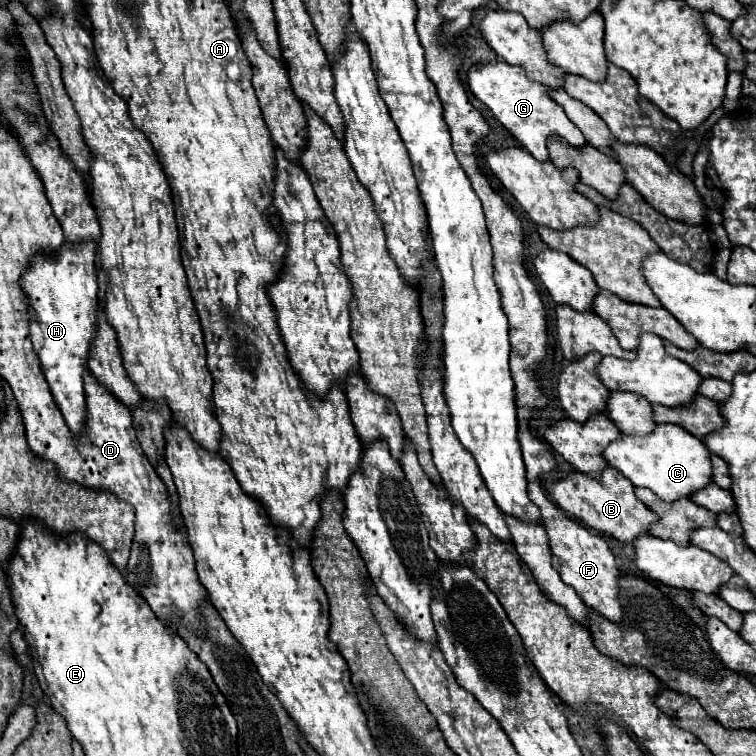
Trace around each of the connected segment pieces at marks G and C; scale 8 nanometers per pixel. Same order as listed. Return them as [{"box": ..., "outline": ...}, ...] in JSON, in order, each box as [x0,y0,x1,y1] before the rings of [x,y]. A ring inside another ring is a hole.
[{"box":[468,62,586,160],"outline":[[[490,62],[484,66],[474,66],[468,72],[468,84],[472,94],[492,110],[492,114],[502,122],[502,126],[510,130],[512,136],[520,142],[520,146],[526,148],[532,156],[536,156],[536,160],[550,160],[546,146],[548,138],[552,136],[566,140],[566,144],[572,144],[576,148],[586,144],[584,134],[566,116],[562,106],[552,100],[550,88],[528,80],[526,72],[520,66],[510,66],[506,62]]]},{"box":[604,424,712,502],"outline":[[[658,424],[650,436],[622,436],[614,440],[606,450],[604,458],[610,466],[622,472],[634,486],[650,488],[660,500],[672,502],[690,498],[694,492],[706,488],[712,482],[710,452],[704,442],[676,424]]]}]

